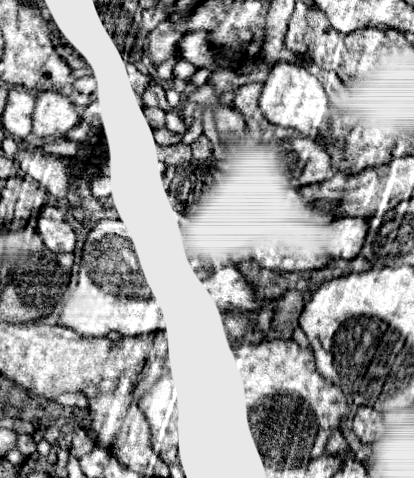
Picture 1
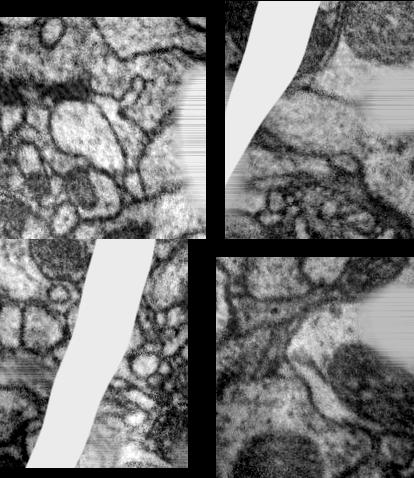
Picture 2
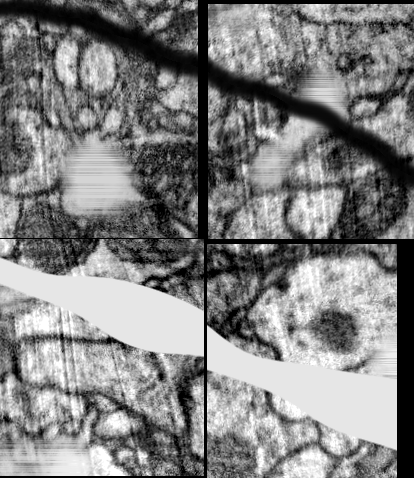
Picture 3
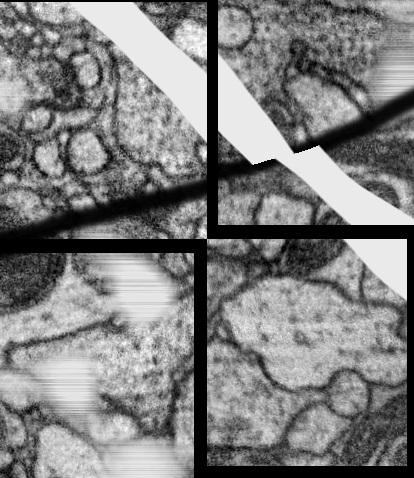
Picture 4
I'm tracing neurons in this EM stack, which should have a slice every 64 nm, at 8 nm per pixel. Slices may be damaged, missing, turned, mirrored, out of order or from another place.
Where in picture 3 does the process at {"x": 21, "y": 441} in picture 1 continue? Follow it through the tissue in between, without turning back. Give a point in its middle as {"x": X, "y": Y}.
{"x": 5, "y": 440}

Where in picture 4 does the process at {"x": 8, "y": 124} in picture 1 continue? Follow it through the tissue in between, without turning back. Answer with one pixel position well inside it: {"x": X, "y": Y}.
{"x": 47, "y": 156}

